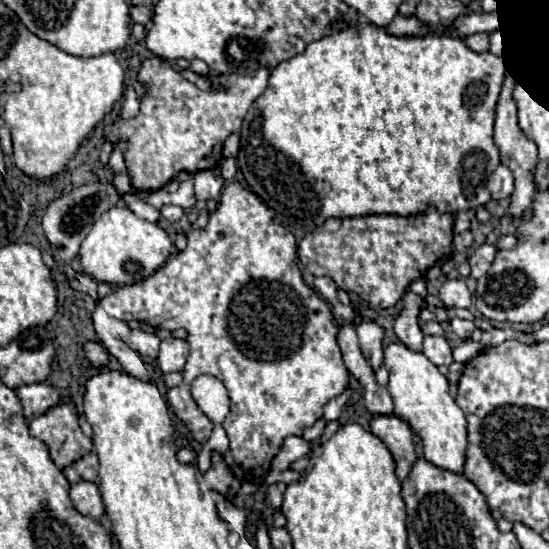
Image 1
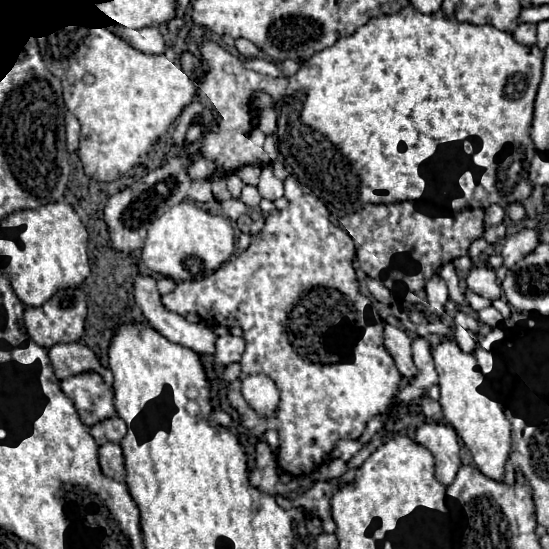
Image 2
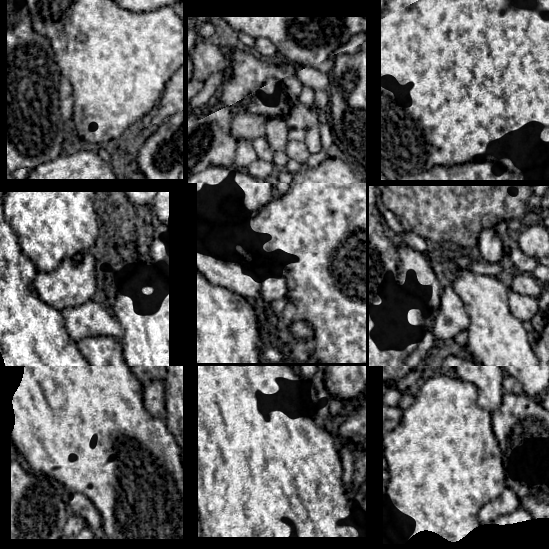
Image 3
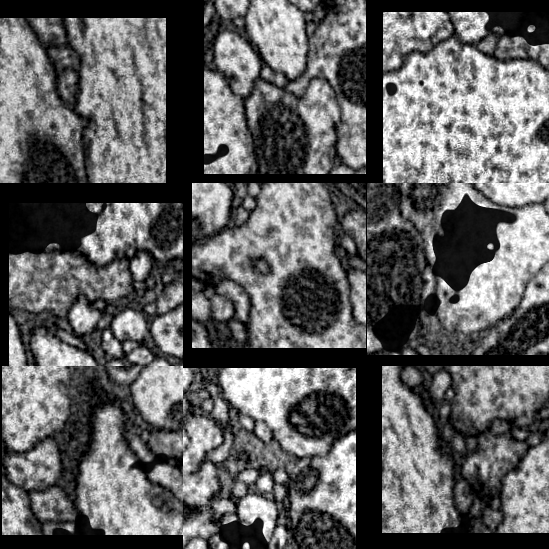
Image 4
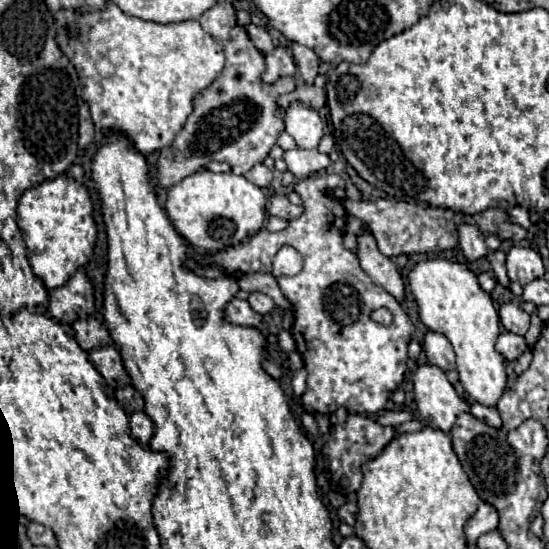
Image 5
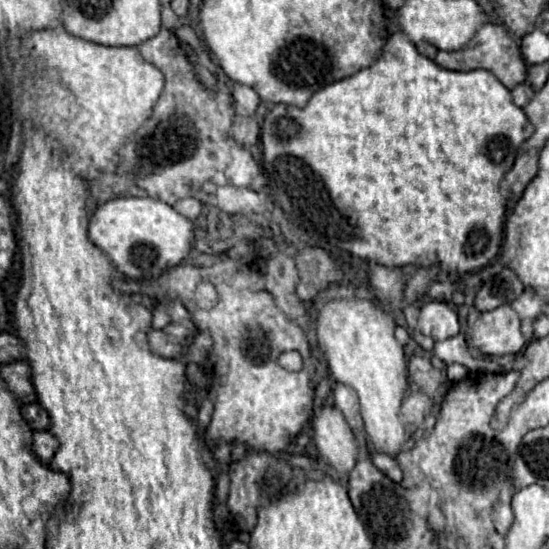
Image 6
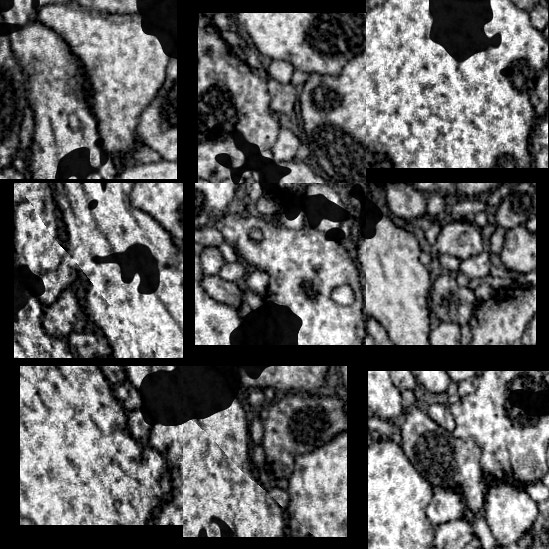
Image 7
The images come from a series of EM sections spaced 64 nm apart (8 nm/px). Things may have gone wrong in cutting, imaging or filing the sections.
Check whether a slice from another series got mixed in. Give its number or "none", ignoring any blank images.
none

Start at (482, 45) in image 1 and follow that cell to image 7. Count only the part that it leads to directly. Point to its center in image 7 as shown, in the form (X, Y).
(540, 17)

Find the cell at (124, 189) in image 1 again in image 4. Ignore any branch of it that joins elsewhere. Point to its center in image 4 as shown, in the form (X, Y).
(220, 506)

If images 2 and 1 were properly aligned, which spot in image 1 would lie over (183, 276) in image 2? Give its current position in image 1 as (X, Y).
(125, 279)

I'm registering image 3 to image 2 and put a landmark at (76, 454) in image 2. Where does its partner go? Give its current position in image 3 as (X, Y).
(116, 395)

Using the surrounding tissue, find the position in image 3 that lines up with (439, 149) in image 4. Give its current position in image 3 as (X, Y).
(466, 74)

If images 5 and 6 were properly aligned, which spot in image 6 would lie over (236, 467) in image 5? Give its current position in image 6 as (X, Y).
(132, 495)

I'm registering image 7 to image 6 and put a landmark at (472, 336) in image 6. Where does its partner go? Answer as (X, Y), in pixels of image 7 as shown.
(496, 254)

